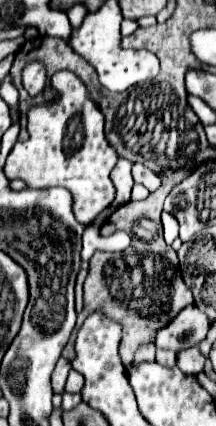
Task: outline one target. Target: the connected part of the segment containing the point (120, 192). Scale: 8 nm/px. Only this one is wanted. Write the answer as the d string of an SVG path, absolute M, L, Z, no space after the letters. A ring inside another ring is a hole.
M118 159L116 167L112 169L112 183L116 187L116 199L112 203L112 207L120 207L124 203L130 201L130 191L132 191L132 185L134 185L134 179L132 179L132 163L128 159Z

